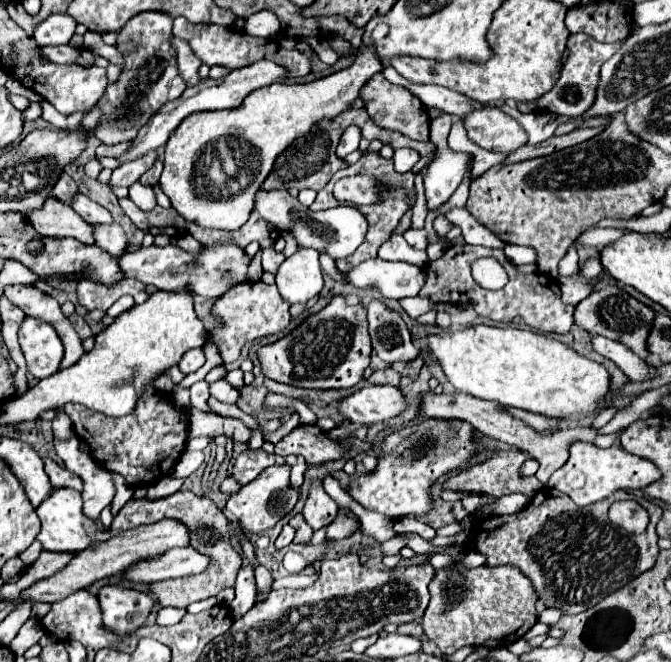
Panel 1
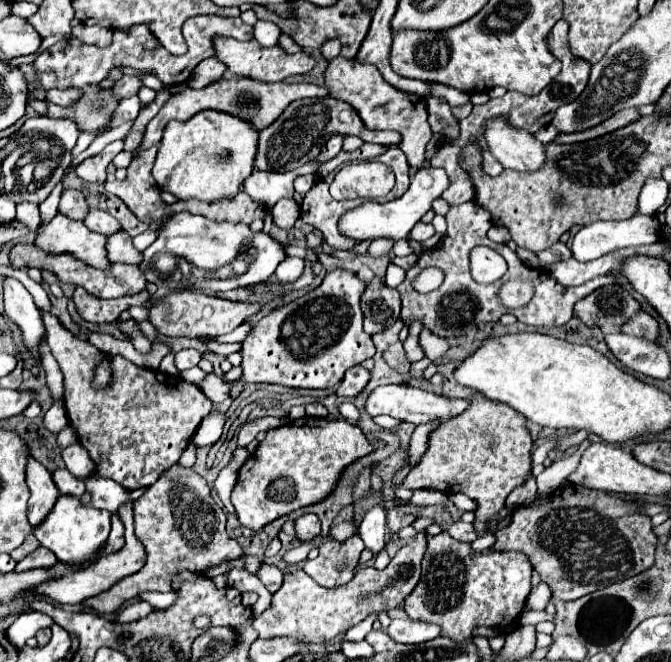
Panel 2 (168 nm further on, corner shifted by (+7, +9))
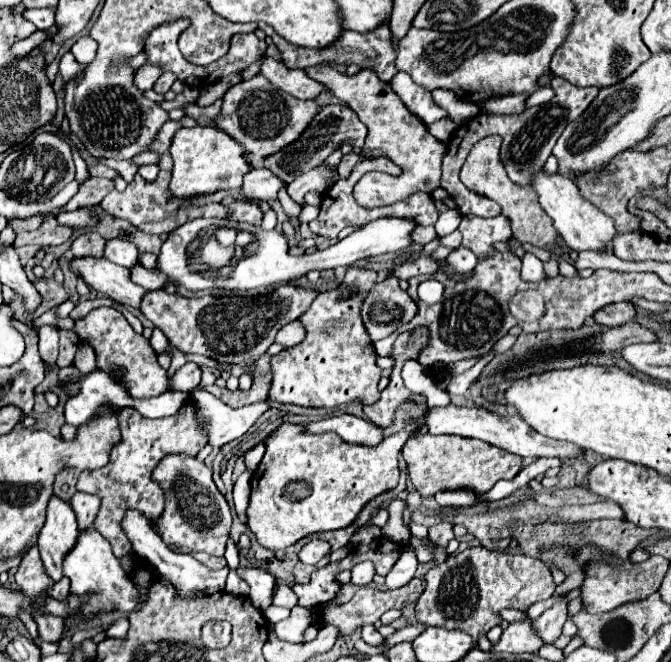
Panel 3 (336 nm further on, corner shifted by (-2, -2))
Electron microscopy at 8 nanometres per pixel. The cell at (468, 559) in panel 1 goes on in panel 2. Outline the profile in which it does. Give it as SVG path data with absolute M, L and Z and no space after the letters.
M487 533L483 537L477 537L473 543L471 543L471 551L487 551L491 549L491 545L495 543L495 535L493 533Z

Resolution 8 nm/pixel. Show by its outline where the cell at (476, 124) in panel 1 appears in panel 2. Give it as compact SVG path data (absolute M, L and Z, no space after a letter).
M493 117L485 121L485 141L489 145L491 155L509 169L519 171L535 171L543 165L545 147L535 135L525 129L515 129L507 121L507 117Z

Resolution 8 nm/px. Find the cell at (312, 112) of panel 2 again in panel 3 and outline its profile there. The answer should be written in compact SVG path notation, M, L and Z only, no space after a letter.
M324 106L322 112L312 120L312 124L300 136L300 140L296 140L288 148L280 150L276 156L268 156L264 162L264 168L272 170L276 176L280 176L280 180L290 184L298 176L298 172L308 172L308 170L320 166L342 144L362 148L364 138L366 138L366 126L360 122L360 118L356 116L356 112L352 108L348 108L348 106Z

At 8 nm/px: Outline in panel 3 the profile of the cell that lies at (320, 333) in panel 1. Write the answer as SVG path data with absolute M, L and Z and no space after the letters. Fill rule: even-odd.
M356 264L348 266L340 288L326 290L312 302L308 312L300 318L306 328L306 340L272 356L274 378L268 394L270 400L312 408L336 408L354 400L374 404L380 398L380 368L376 366L376 350L368 340L360 318L360 306L364 296L376 284L376 278L378 274L370 268L360 268ZM344 288L350 288L354 294L340 300L338 296Z

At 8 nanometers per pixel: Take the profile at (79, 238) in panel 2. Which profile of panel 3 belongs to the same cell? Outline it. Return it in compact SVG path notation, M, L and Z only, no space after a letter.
M74 258L72 270L96 292L134 310L140 310L140 300L148 294L146 288L140 288L130 280L128 268L120 268L106 258Z

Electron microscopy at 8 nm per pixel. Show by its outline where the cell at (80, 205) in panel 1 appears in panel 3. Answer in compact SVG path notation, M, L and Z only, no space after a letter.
M110 240L106 242L106 254L108 260L112 260L118 266L126 266L126 268L134 268L140 262L140 254L138 248L130 242L130 240Z

